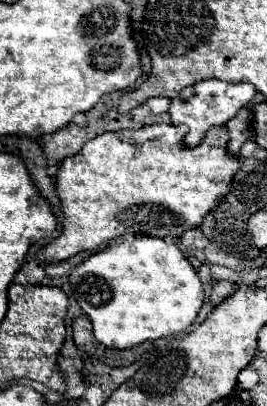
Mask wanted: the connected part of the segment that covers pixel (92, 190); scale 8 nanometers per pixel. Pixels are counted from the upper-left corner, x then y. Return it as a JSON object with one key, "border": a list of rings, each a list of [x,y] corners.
{"border":[[[172,124],[106,132],[88,140],[76,156],[66,158],[56,174],[64,230],[38,254],[38,260],[62,262],[124,234],[178,238],[186,230],[198,228],[204,216],[228,196],[232,178],[242,164],[228,152],[224,126],[214,126],[196,148],[184,146],[186,134],[186,126]]]}

